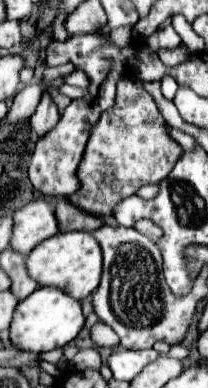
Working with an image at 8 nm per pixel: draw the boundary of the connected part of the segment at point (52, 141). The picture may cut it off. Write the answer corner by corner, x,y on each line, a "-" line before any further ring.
106,30
72,36
68,42
52,40
46,46
44,64
60,66
66,62
72,62
76,66
76,70
88,72
90,86
88,86
88,94
72,100
70,106
64,110
56,128
52,132
48,132
44,138
40,138
36,144
28,174
30,174
30,182
34,184
34,188
46,196
70,196
78,188
76,168
84,154
86,140
90,136
90,128
98,122
100,114
116,102
116,84
118,84
120,76
132,74
138,66
136,50
132,46
118,48
114,42
110,42

